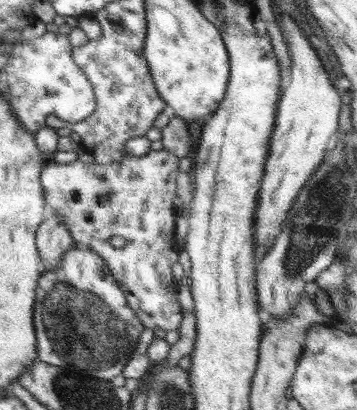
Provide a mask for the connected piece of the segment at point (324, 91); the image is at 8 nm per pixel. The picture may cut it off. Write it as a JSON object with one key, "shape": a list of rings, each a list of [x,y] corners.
{"shape":[[[284,17],[281,31],[290,36],[288,43],[292,59],[292,79],[284,88],[276,109],[276,127],[265,161],[257,210],[255,211],[255,251],[267,253],[281,232],[282,222],[289,214],[299,191],[325,159],[328,140],[339,129],[340,94],[328,77],[314,47],[300,33],[298,25]]]}

